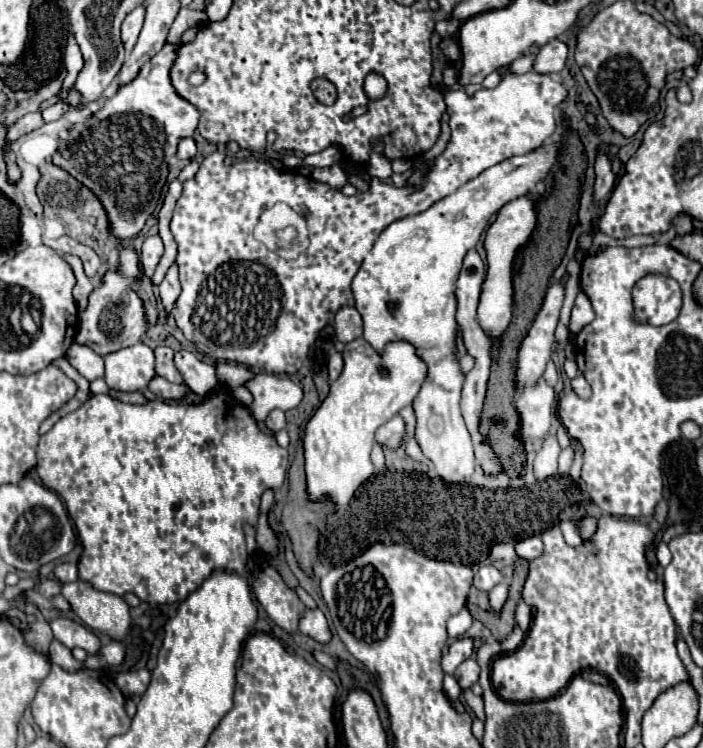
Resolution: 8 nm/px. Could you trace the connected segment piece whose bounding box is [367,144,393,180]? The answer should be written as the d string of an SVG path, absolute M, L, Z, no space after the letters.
M377 144L375 150L373 150L373 154L371 154L367 172L369 172L371 176L377 176L379 180L387 180L387 178L391 178L393 172L391 172L391 164L381 156L381 150L383 150L383 146Z

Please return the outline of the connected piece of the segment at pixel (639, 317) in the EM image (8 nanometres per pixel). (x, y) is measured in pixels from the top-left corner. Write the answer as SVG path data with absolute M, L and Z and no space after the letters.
M647 274L633 288L633 316L641 324L669 324L679 316L681 306L681 288L665 274Z

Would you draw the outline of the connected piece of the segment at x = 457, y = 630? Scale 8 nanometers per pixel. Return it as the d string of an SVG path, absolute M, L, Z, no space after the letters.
M463 608L459 614L455 614L455 616L449 618L449 622L447 622L447 628L449 628L447 632L449 632L449 636L451 636L451 638L463 636L463 634L467 632L467 628L471 626L471 622L473 622L473 618L471 618L469 610Z

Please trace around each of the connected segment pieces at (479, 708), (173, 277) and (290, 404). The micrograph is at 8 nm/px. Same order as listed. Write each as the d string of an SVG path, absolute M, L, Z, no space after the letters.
M465 690L463 692L463 696L465 696L465 702L467 702L467 706L475 712L475 716L479 718L479 720L485 720L485 710L483 710L483 698L481 696L475 696L471 690Z
M175 263L165 274L163 282L159 284L159 298L161 298L161 304L165 306L165 310L171 310L173 302L177 300L179 292L181 292L181 284L179 284L178 267Z
M259 372L245 386L251 390L255 398L253 404L249 406L255 420L265 420L273 408L281 408L281 410L297 408L299 402L303 400L303 390L285 376Z

